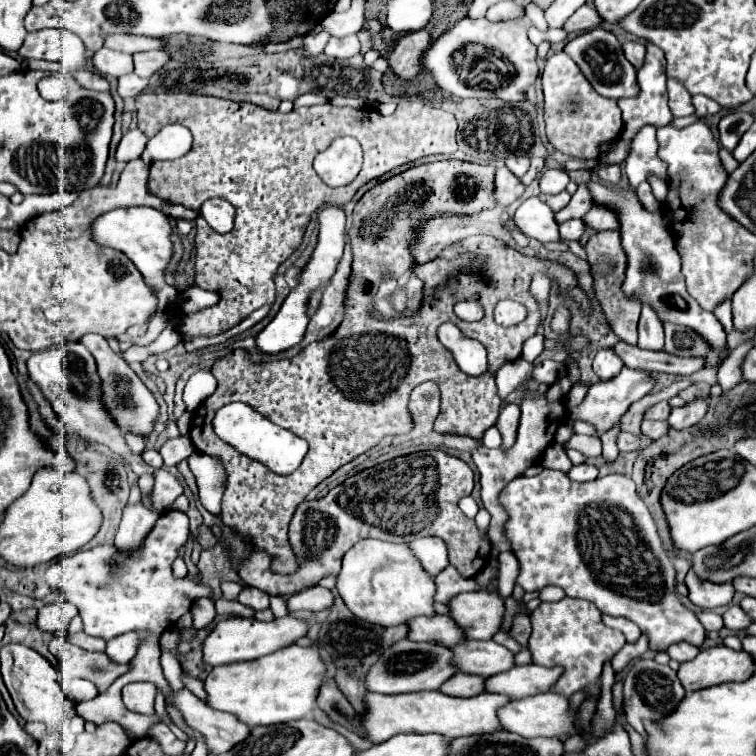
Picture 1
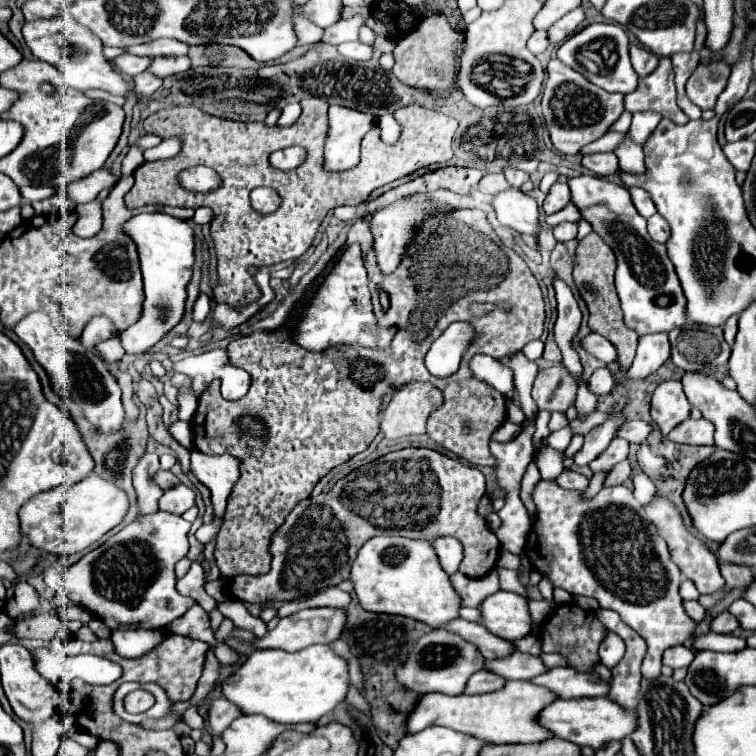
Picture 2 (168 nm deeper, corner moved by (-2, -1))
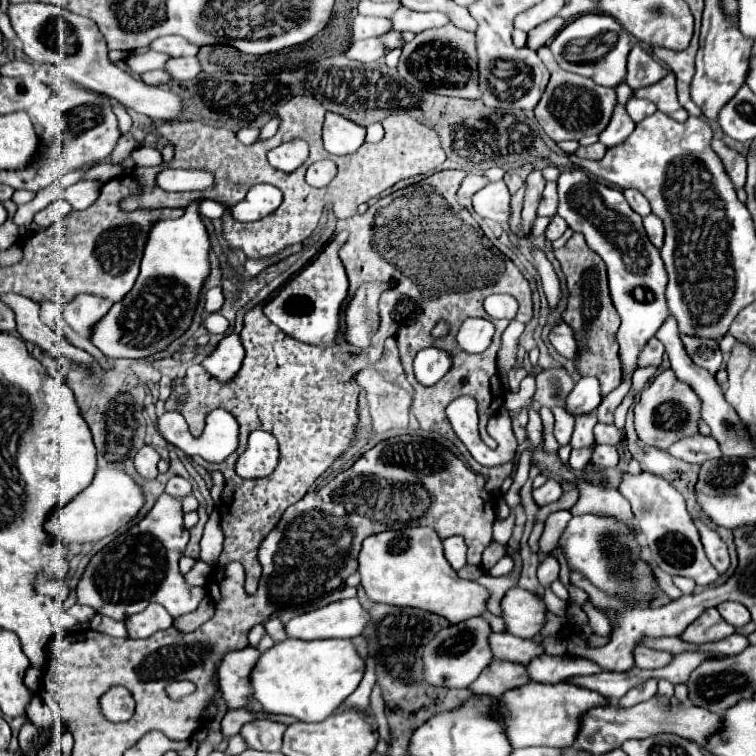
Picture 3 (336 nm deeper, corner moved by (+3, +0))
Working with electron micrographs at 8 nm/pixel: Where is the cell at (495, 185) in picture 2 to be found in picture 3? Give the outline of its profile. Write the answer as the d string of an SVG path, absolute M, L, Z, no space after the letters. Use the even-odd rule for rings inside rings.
M468 174L460 184L458 198L470 198L474 192L484 188L484 184L488 184L488 180L482 174Z

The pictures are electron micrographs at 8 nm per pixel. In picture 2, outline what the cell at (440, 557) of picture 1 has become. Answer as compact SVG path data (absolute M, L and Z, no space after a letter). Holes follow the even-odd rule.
M437 537L433 541L433 549L439 557L441 567L445 569L445 573L455 573L461 559L463 559L463 547L455 537Z

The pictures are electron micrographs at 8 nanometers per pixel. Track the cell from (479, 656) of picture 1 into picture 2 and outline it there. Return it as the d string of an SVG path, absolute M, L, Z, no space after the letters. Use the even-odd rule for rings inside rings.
M513 651L509 657L503 659L487 659L485 667L491 673L499 673L503 679L533 679L539 673L545 673L547 667L541 663L539 657Z

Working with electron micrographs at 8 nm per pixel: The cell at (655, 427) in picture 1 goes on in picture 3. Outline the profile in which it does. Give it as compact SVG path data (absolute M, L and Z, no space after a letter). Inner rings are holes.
M596 424L594 428L594 438L596 438L596 444L620 444L620 430L614 426L614 424Z

